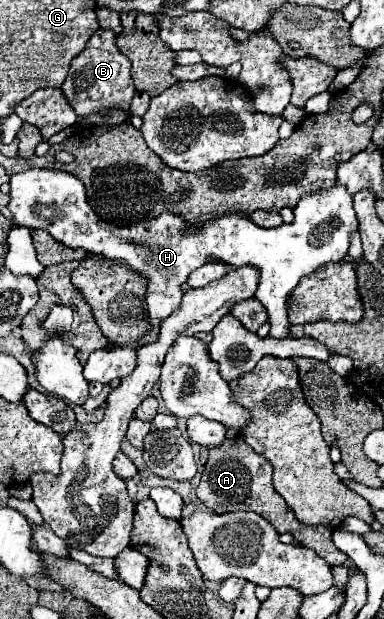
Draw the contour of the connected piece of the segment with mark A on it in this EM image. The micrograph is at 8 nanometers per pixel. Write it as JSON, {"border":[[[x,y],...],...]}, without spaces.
{"border":[[[240,437],[226,439],[224,445],[210,449],[196,495],[214,513],[254,511],[254,513],[262,515],[266,521],[270,521],[274,525],[274,529],[278,533],[290,533],[296,539],[296,543],[300,543],[308,549],[314,549],[330,567],[344,565],[348,561],[348,557],[332,545],[330,529],[308,527],[308,525],[296,521],[296,515],[292,513],[292,509],[288,509],[286,501],[282,499],[280,493],[276,493],[276,489],[272,485],[272,465],[268,461],[264,461],[264,457],[258,455],[254,449],[250,449],[250,445],[246,445]]]}

